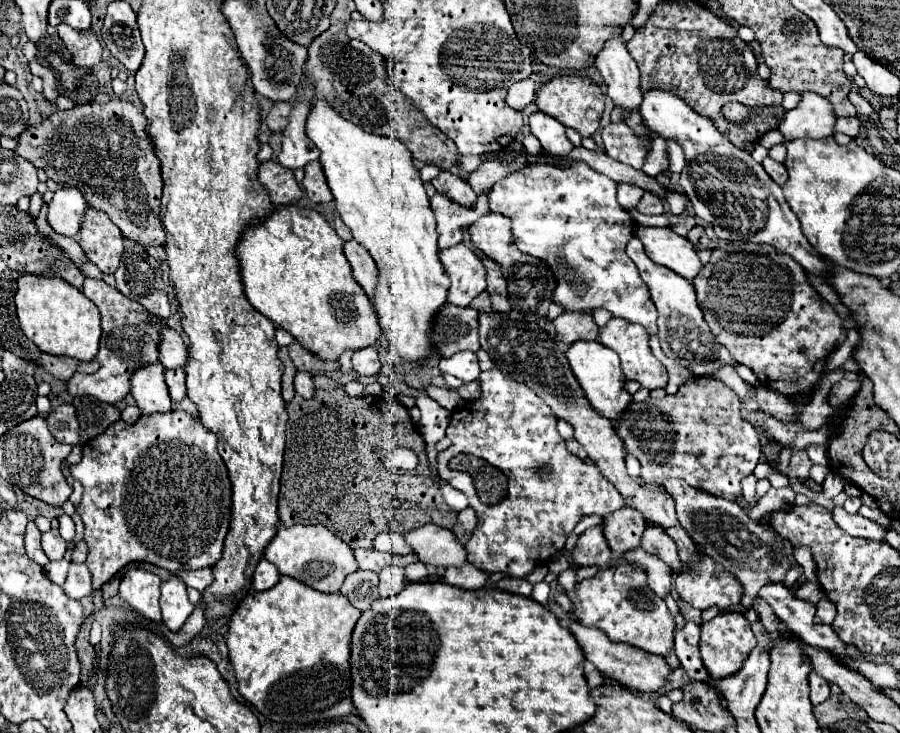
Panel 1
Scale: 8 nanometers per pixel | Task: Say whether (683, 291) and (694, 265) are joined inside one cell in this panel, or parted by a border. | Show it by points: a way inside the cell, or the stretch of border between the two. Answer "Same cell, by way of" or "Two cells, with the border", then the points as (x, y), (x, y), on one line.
Two cells, with the border (635, 235), (640, 239), (650, 260), (653, 260), (660, 266), (673, 270), (677, 275), (692, 283)

